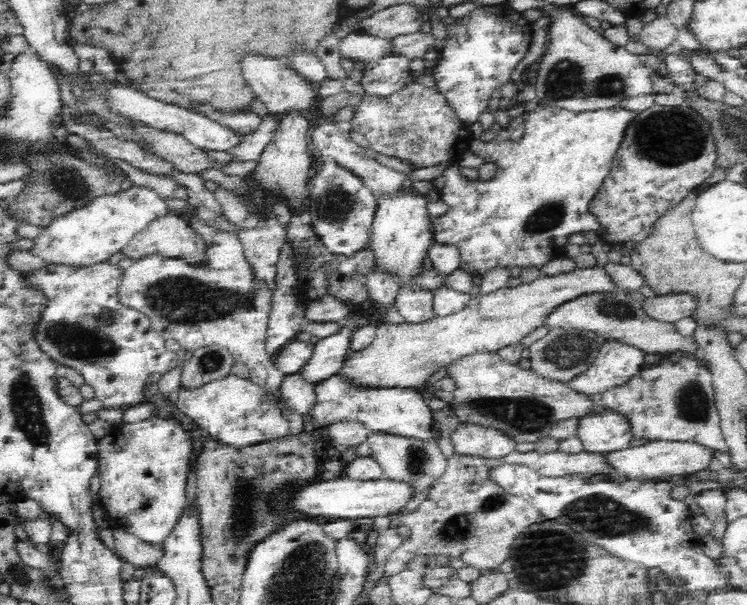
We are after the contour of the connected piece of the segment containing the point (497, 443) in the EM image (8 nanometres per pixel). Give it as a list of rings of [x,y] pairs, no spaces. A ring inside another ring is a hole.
[[[460,422],[451,434],[455,454],[503,458],[516,451],[516,440],[499,428]]]

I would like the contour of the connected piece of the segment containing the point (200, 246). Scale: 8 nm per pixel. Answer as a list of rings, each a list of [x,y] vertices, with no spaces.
[[[167,214],[150,222],[150,224],[129,240],[129,243],[121,250],[124,257],[138,260],[149,254],[157,258],[182,259],[188,264],[200,268],[205,265],[208,245],[197,230],[191,227],[188,219],[183,219],[174,214]]]

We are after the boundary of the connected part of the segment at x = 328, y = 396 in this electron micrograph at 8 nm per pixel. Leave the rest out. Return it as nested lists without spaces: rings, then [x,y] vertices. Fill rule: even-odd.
[[[342,374],[332,376],[315,386],[316,404],[309,412],[309,418],[320,428],[325,428],[332,422],[340,420],[356,420],[366,425],[370,433],[388,433],[415,438],[422,442],[437,442],[441,434],[433,429],[435,426],[433,412],[428,405],[428,399],[420,395],[419,389],[406,388],[374,388],[363,390],[349,384]]]

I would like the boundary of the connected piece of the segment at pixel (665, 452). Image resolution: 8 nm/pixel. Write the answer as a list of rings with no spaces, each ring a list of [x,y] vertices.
[[[648,442],[644,446],[627,447],[614,453],[606,453],[608,464],[616,468],[626,479],[641,481],[680,479],[683,475],[714,467],[714,452],[694,442]]]

